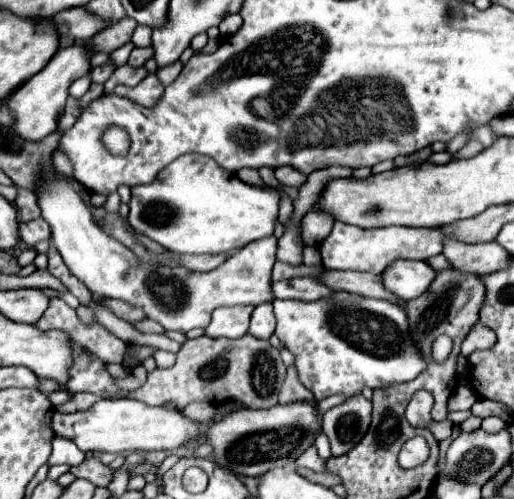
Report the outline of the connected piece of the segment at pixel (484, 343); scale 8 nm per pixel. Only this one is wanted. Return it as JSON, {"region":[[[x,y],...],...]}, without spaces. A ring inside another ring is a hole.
{"region":[[[477,322],[471,332],[467,334],[467,338],[463,340],[461,344],[461,354],[463,356],[469,356],[471,352],[475,350],[485,350],[485,348],[491,348],[495,344],[495,332],[491,328],[487,328],[485,324]]]}

